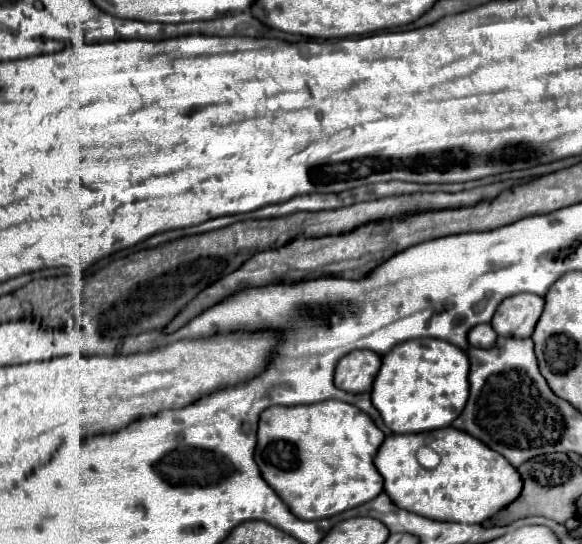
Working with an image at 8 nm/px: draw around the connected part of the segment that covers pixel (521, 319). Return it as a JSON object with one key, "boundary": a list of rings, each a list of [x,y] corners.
{"boundary":[[[517,293],[499,303],[491,319],[491,327],[503,337],[531,337],[541,311],[543,297],[533,293]]]}

